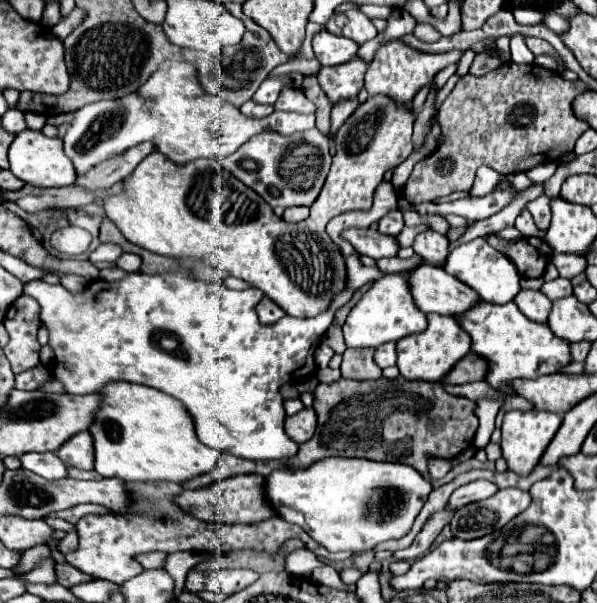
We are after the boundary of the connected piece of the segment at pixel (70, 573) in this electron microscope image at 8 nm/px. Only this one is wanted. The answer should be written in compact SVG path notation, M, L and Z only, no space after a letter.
M57 563L57 565L55 565L55 573L57 573L57 581L59 581L63 587L71 587L71 585L77 585L77 583L91 581L89 575L81 573L79 569L75 569L75 567L71 567L71 565L61 565L61 563Z

